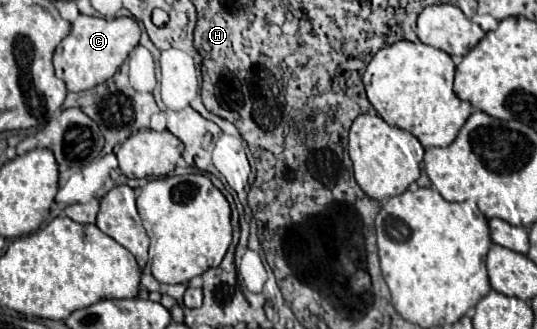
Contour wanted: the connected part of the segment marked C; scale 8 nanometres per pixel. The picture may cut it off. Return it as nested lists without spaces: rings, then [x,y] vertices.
[[[79,16],[67,38],[63,38],[55,50],[53,64],[59,80],[67,84],[69,92],[81,92],[107,82],[117,68],[125,62],[129,52],[139,44],[141,30],[135,18],[115,18],[105,20],[97,16]]]

